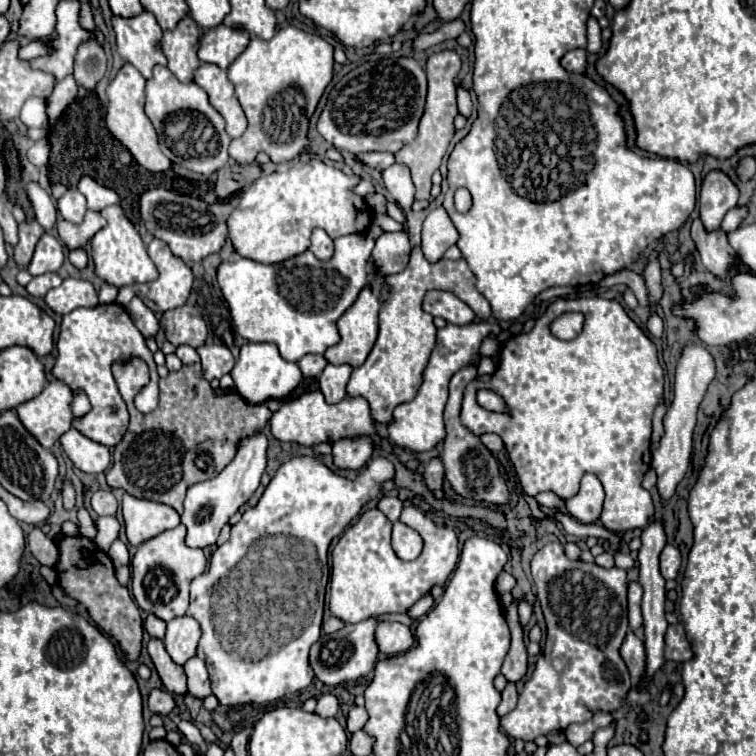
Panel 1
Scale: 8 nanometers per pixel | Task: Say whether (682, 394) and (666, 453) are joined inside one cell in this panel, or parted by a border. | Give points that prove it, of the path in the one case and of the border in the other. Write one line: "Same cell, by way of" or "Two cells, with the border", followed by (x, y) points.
Same cell, by way of (676, 424)

